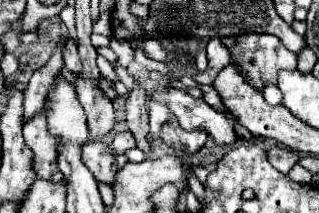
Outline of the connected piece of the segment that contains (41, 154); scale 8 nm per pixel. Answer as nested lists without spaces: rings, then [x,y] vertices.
[[[44,111],[36,115],[32,121],[24,125],[24,141],[26,147],[34,153],[34,171],[40,179],[58,183],[62,179],[62,173],[56,167],[56,139],[48,135],[46,131],[46,117]]]

